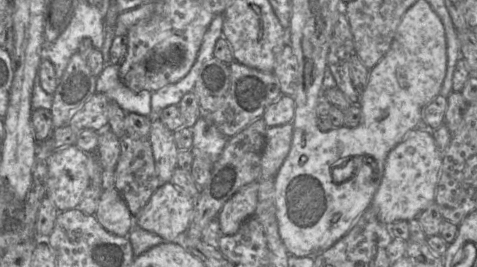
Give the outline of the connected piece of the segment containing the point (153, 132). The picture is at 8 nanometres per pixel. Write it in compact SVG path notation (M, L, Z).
M154 117L148 139L159 181L161 184L168 183L177 167L179 152L174 142L173 132L168 130L157 117Z

